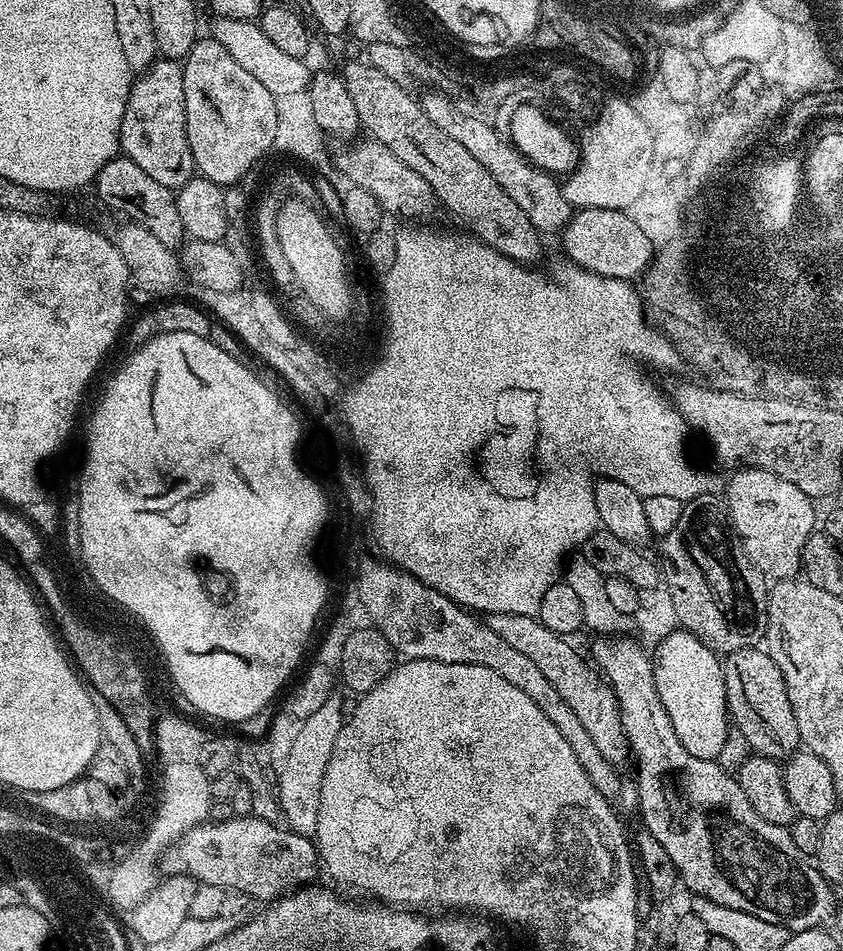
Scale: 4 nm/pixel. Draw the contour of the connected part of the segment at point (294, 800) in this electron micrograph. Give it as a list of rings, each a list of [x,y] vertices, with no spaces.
[[[330,699],[324,706],[305,720],[300,721],[297,733],[290,737],[286,751],[283,753],[284,765],[280,768],[280,782],[276,791],[284,800],[285,825],[303,836],[313,837],[317,830],[318,798],[321,797],[322,774],[326,774],[326,762],[330,762],[330,753],[334,750],[334,742],[338,742],[338,734],[342,730],[346,716],[340,713],[335,699]]]

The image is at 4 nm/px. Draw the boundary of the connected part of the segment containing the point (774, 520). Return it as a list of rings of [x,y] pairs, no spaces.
[[[742,468],[731,475],[726,495],[728,516],[749,562],[764,572],[769,581],[793,579],[801,571],[804,547],[817,527],[813,497],[802,494],[794,482],[786,482],[786,478],[766,470]]]

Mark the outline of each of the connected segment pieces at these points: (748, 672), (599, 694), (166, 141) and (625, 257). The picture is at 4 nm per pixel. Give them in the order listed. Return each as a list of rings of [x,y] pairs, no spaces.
[[[756,646],[729,652],[722,663],[731,723],[742,730],[749,749],[755,755],[768,756],[777,762],[787,760],[801,747],[801,742],[782,670],[778,670],[767,651]]]
[[[490,612],[483,615],[482,622],[494,633],[501,635],[514,650],[521,651],[530,662],[537,664],[538,670],[554,683],[559,697],[565,699],[566,704],[581,719],[582,726],[589,731],[590,738],[607,761],[620,766],[624,760],[629,759],[630,749],[622,726],[617,696],[603,675],[586,658],[585,661],[580,656],[569,639],[548,630],[536,616]]]
[[[157,58],[152,65],[139,73],[132,81],[128,95],[128,105],[124,121],[120,127],[120,152],[154,178],[162,186],[179,190],[183,184],[189,184],[196,172],[196,163],[186,138],[186,90],[184,89],[184,70],[181,61]]]
[[[605,208],[573,211],[571,220],[562,230],[563,236],[567,259],[599,276],[632,282],[643,277],[652,264],[653,245],[627,212]]]

